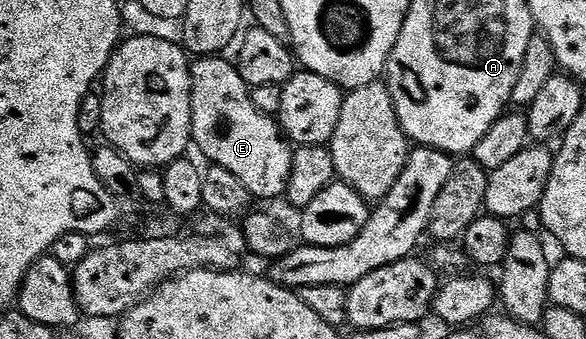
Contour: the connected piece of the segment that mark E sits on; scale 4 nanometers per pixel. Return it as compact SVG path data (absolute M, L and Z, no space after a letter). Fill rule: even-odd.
M200 58L191 65L192 73L192 144L206 159L208 164L228 171L239 187L257 196L260 200L272 200L275 196L283 197L288 190L290 166L293 149L280 130L280 125L273 117L254 110L246 95L244 79L231 59Z

